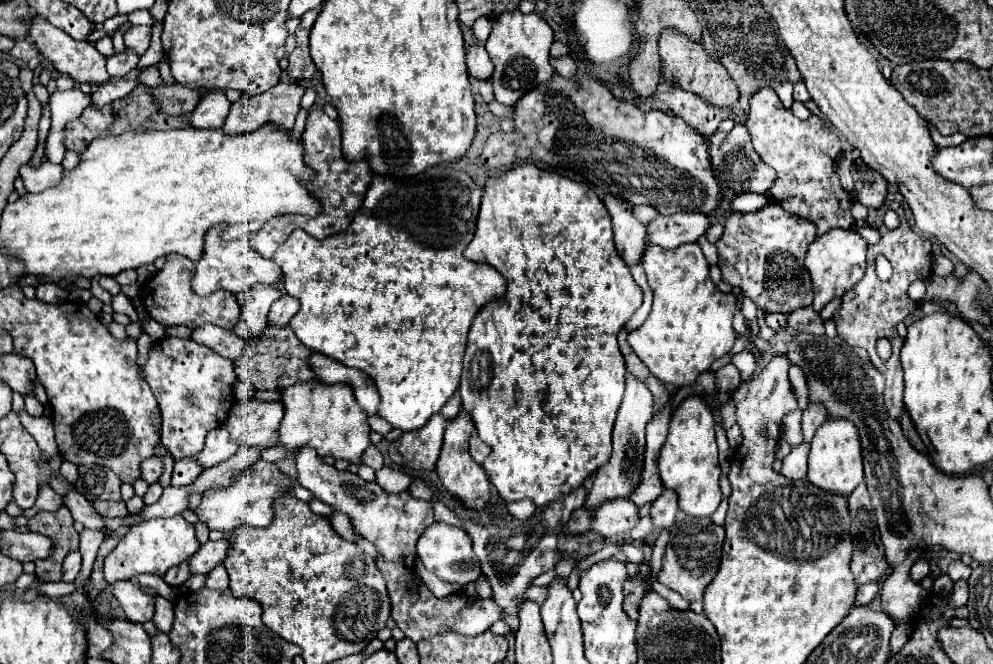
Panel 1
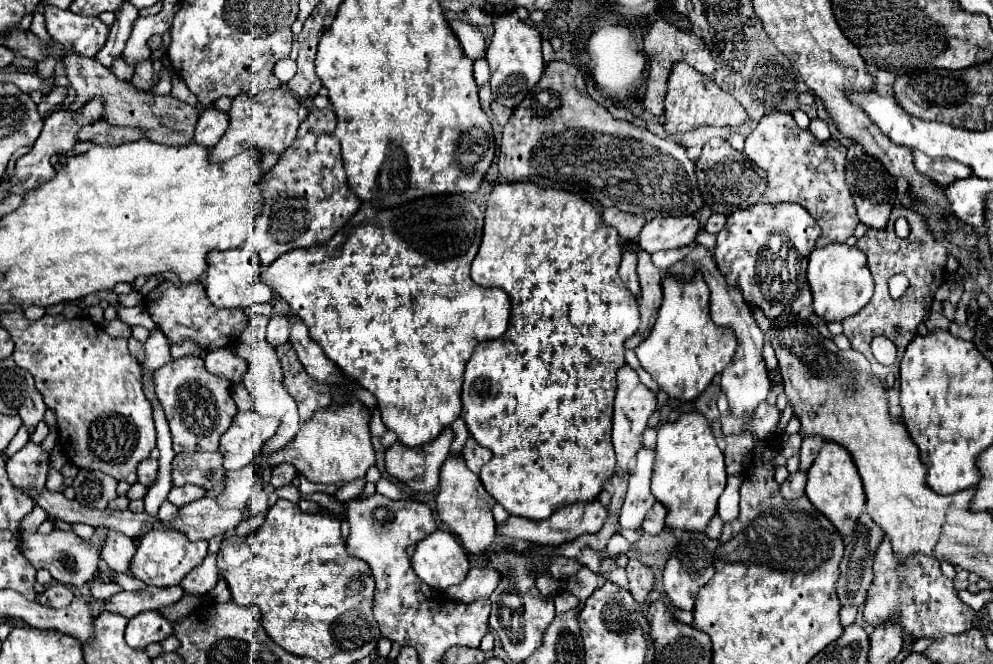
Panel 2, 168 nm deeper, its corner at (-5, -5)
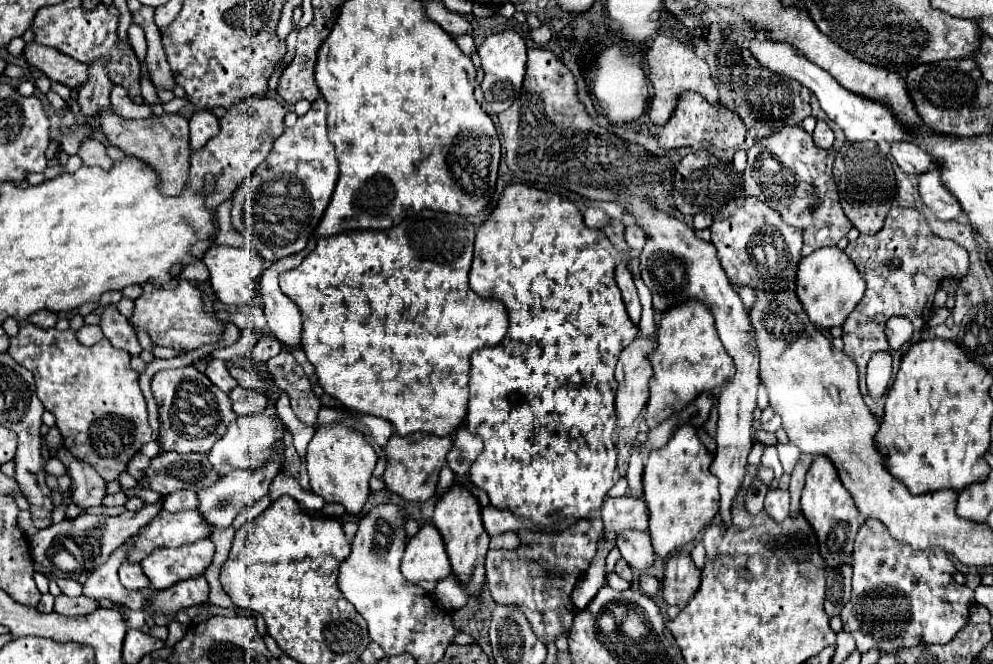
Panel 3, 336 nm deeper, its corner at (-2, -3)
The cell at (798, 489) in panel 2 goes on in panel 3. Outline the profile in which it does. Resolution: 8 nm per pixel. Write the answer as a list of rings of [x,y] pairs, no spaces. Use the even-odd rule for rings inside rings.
[[[776,488],[770,490],[766,494],[766,502],[764,502],[764,510],[776,520],[782,522],[782,518],[786,518],[790,514],[790,492]]]

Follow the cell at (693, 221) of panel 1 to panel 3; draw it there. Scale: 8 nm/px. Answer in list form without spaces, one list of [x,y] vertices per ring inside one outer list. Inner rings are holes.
[[[636,224],[626,228],[624,238],[626,238],[626,242],[628,242],[630,248],[638,248],[638,250],[642,250],[642,246],[646,244],[646,232],[642,230],[642,226],[636,226]]]

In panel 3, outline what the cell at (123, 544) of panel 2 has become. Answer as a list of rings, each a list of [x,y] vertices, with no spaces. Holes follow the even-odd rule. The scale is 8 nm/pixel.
[[[122,562],[120,566],[120,582],[126,586],[126,588],[146,588],[150,586],[148,578],[144,576],[140,564],[136,562]]]

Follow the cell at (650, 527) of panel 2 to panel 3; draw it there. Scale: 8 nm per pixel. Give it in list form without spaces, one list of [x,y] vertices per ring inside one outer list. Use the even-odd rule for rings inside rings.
[[[606,498],[602,504],[602,520],[604,528],[612,532],[620,532],[624,528],[648,530],[648,510],[644,498]]]

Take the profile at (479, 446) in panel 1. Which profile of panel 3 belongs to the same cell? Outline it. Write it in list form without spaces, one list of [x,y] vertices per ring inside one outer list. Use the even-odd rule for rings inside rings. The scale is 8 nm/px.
[[[460,430],[454,436],[452,450],[446,456],[448,466],[454,470],[454,474],[458,478],[464,478],[468,474],[472,462],[482,454],[482,450],[484,450],[482,438],[478,438],[476,434],[470,434],[468,430]]]

